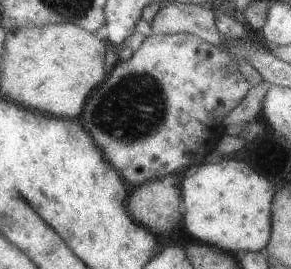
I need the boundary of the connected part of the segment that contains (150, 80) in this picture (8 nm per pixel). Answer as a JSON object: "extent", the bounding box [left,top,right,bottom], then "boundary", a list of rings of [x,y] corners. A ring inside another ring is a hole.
{"extent":[81,33,252,186],"boundary":[[[190,33],[146,37],[141,48],[133,52],[127,62],[118,61],[116,65],[105,83],[87,98],[81,118],[85,120],[85,129],[91,132],[95,144],[116,171],[135,186],[204,164],[226,134],[223,120],[252,87],[229,54]]]}

